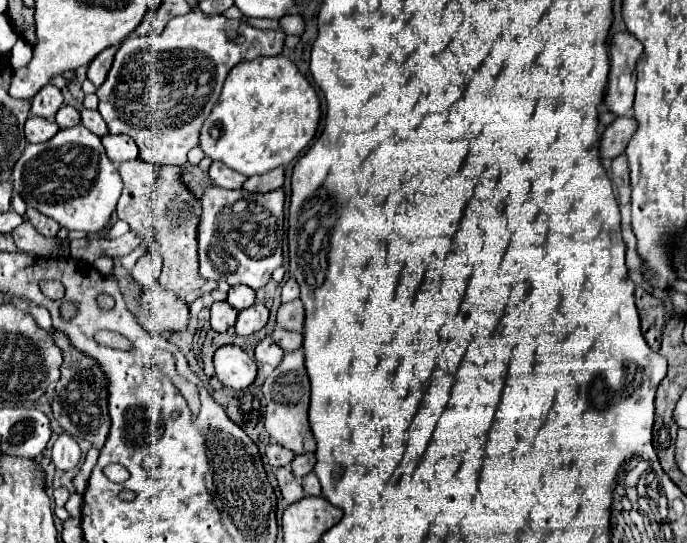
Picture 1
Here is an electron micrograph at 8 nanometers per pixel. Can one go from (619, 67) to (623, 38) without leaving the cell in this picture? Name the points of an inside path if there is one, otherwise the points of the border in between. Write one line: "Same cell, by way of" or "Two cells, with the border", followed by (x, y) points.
Same cell, by way of (623, 53)

